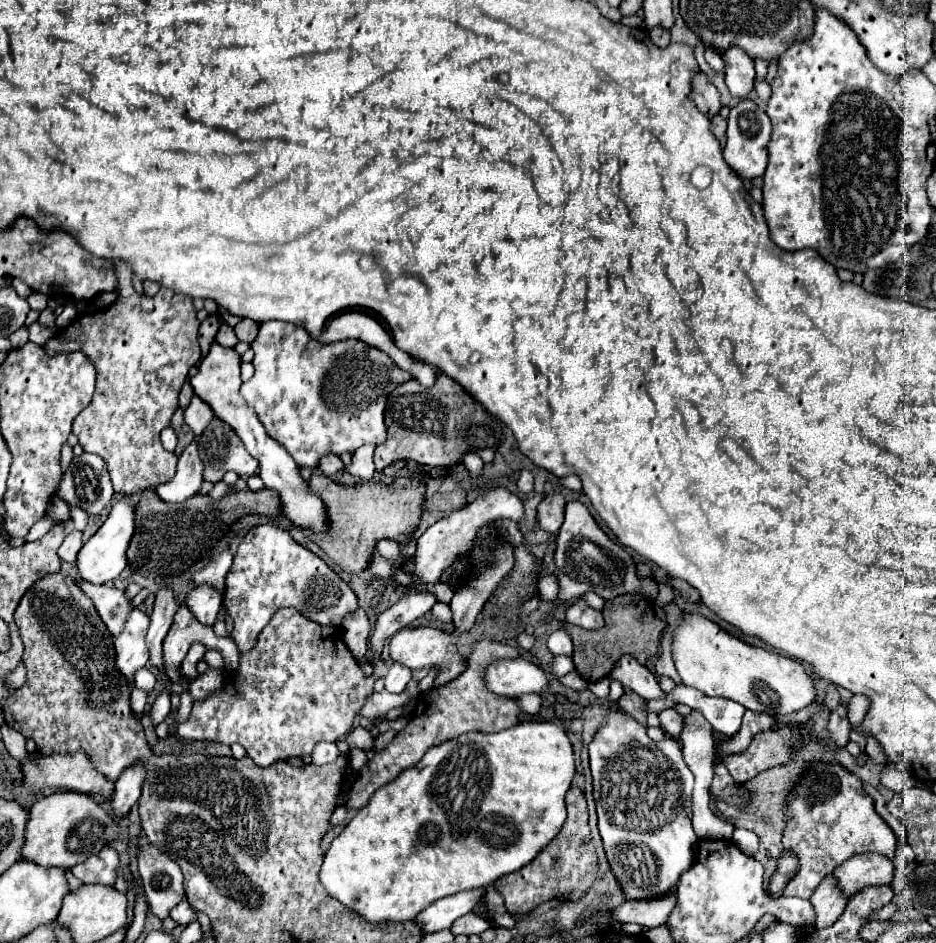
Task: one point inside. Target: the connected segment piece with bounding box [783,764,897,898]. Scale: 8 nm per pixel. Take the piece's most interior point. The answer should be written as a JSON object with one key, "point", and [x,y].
{"point":[831,818]}

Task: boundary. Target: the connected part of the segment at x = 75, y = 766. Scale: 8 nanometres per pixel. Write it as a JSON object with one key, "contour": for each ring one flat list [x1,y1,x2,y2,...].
{"contour":[[83,752,39,756,37,760,23,762,23,772,25,772,25,784,35,788,35,790,43,790,43,788,49,788,49,786,63,786,63,788,69,788,69,790,77,790,77,792,83,792,83,794,93,794,93,796,111,800,113,788,115,788,115,784,111,780,107,780,103,774,99,774,95,770,91,760]]}

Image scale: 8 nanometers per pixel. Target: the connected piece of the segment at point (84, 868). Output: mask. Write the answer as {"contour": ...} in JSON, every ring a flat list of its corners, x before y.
{"contour":[[105,846,105,850,99,850,89,860,73,866,71,872,83,884,113,886,115,878,119,874,119,856,117,856,117,852,111,846]]}

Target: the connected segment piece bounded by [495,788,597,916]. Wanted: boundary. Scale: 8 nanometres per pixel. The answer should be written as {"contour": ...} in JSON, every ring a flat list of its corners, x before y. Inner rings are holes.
{"contour":[[571,788,567,794,567,822,557,834,557,838,525,868,499,878,495,884,505,898,505,906,509,914,519,916,531,912,535,906,555,900,567,898,569,902,577,902,587,894,597,876,597,852,591,842,589,824,587,824,587,800,579,788]]}

